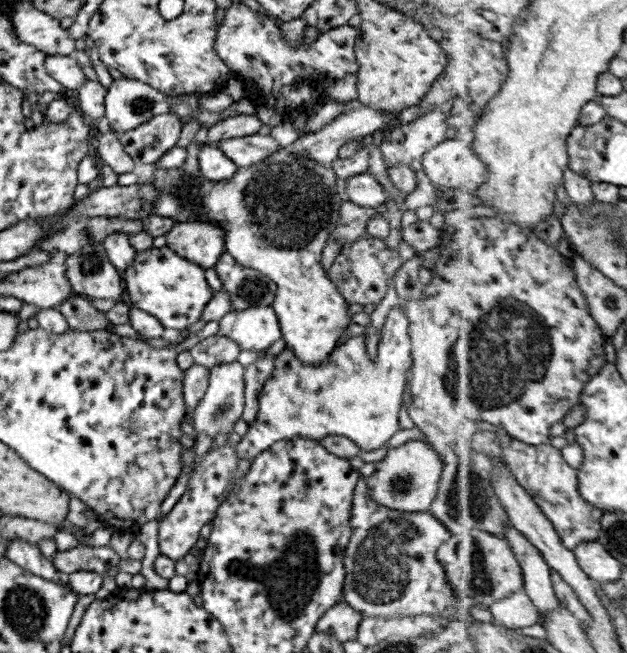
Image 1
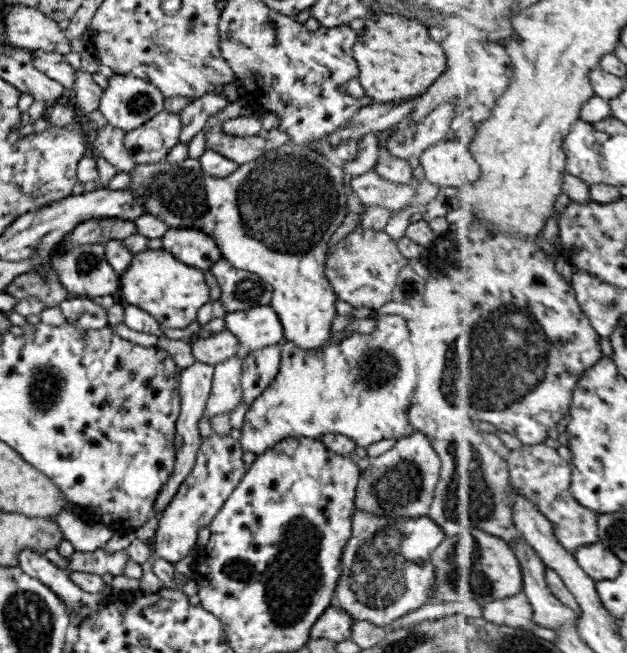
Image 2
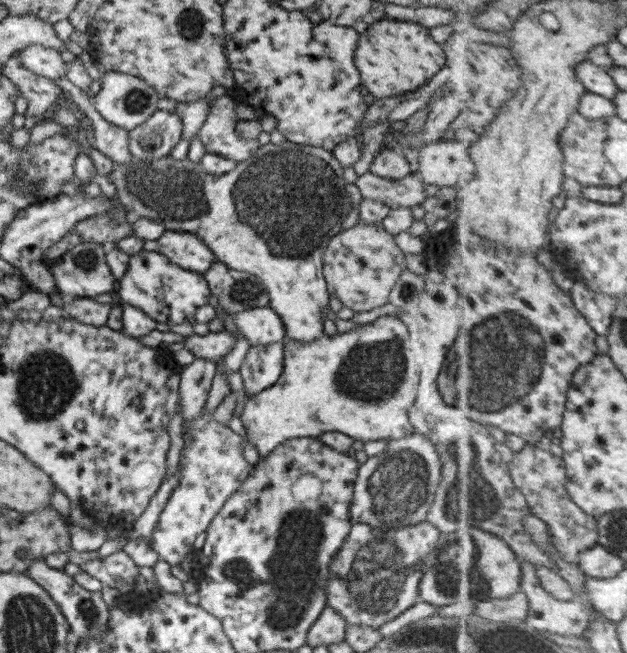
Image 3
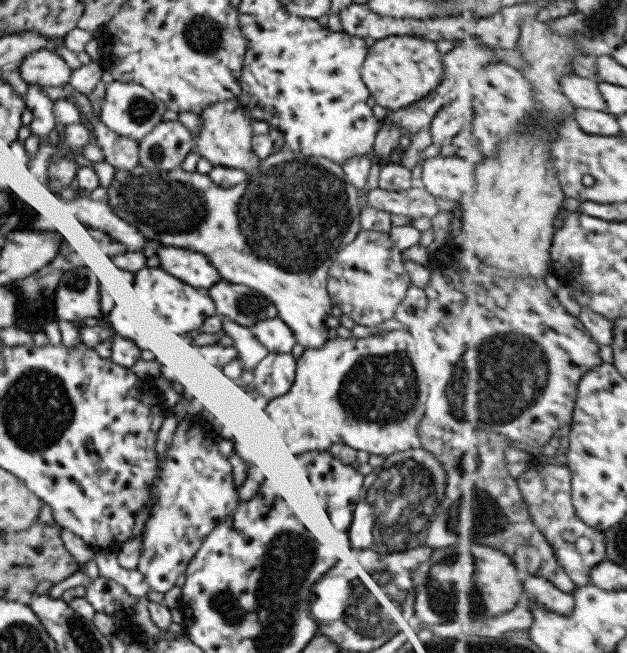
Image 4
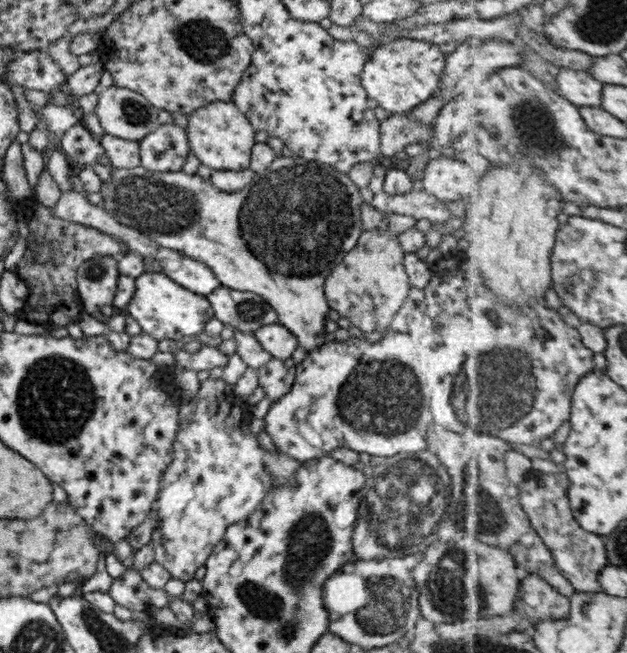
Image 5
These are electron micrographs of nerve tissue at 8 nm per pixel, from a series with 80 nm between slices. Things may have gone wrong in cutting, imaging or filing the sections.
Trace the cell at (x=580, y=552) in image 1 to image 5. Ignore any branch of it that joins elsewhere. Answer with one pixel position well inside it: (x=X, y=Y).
(x=616, y=581)

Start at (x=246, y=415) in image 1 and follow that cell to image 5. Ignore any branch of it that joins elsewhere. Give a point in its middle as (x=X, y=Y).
(x=277, y=376)

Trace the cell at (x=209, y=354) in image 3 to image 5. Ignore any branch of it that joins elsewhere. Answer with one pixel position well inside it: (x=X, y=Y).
(x=207, y=358)

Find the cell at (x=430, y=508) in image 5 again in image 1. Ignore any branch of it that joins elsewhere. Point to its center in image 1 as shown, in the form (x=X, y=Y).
(x=407, y=480)

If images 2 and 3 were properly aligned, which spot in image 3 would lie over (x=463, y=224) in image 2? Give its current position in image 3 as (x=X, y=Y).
(x=463, y=224)

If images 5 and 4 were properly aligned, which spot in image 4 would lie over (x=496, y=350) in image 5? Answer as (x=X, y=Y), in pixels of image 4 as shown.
(x=496, y=344)

